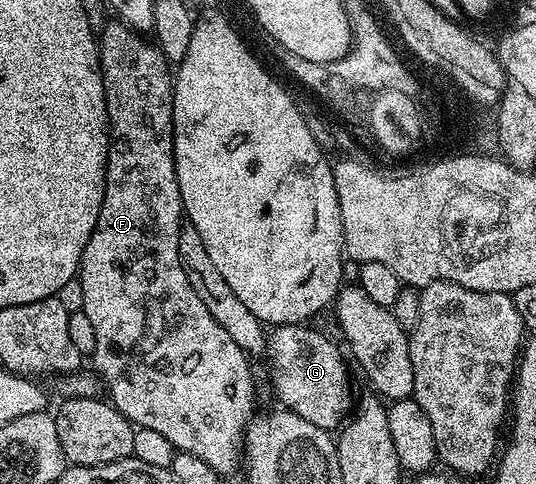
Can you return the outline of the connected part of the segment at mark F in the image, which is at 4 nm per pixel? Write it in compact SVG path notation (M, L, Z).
M117 20L107 21L106 26L103 27L98 38L98 55L102 61L102 79L106 93L106 120L110 132L110 151L106 157L106 187L100 216L96 220L96 228L92 228L92 236L88 236L88 244L84 248L84 256L78 265L76 275L80 288L84 288L84 308L82 310L88 316L88 320L92 320L92 329L96 332L96 348L92 355L95 366L93 369L104 383L104 390L110 393L107 394L109 401L113 402L115 408L129 422L133 422L135 427L143 426L152 428L155 432L161 432L174 446L175 451L200 456L200 460L207 461L209 465L237 464L241 467L244 462L243 446L246 425L250 423L250 419L256 413L254 374L250 371L252 362L205 308L181 266L178 251L180 232L184 225L184 211L174 163L174 79L171 63L166 61L166 57L158 51L157 45L149 37L143 36L139 31L128 28Z

